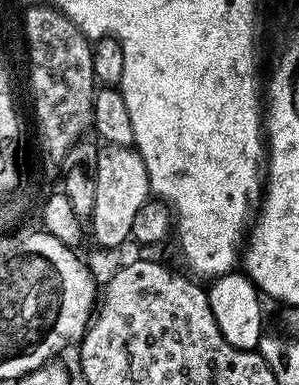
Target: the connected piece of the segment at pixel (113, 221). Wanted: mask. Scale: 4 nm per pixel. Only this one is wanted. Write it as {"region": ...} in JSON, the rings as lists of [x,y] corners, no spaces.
{"region":[[[106,146],[98,150],[94,180],[94,213],[90,215],[88,227],[94,233],[96,245],[114,250],[126,241],[131,241],[136,212],[140,212],[142,205],[151,197],[148,172],[137,149],[128,146]]]}

